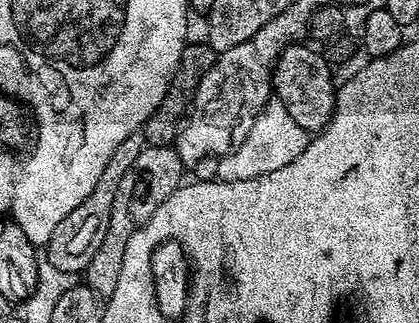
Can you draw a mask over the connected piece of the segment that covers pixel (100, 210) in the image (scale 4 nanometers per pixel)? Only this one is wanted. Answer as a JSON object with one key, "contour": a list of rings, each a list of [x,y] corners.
{"contour":[[[138,132],[127,136],[119,148],[115,148],[115,153],[111,160],[107,160],[107,168],[103,168],[103,176],[99,176],[99,184],[91,188],[91,196],[75,208],[66,218],[55,227],[55,232],[51,240],[47,243],[47,253],[51,264],[63,272],[80,275],[87,268],[91,256],[95,256],[95,248],[103,244],[103,235],[107,233],[107,220],[111,220],[111,204],[115,204],[115,192],[123,189],[125,177],[130,177],[131,171],[136,167],[139,160],[139,152],[147,145],[144,133]]]}

